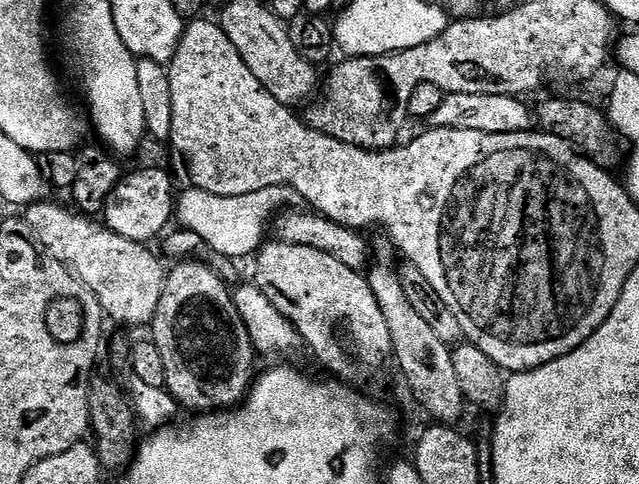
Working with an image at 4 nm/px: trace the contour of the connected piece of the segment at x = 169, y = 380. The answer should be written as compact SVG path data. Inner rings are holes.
M180 260L173 266L176 267L167 271L164 280L164 291L158 300L158 308L154 312L150 323L150 331L152 330L150 341L158 348L166 368L166 389L183 409L185 406L188 410L196 410L192 412L223 412L229 408L235 408L244 401L254 381L254 375L257 373L256 361L258 361L258 355L255 346L253 346L250 340L250 332L246 328L246 324L240 319L233 291L224 285L224 282L211 270L204 260Z

